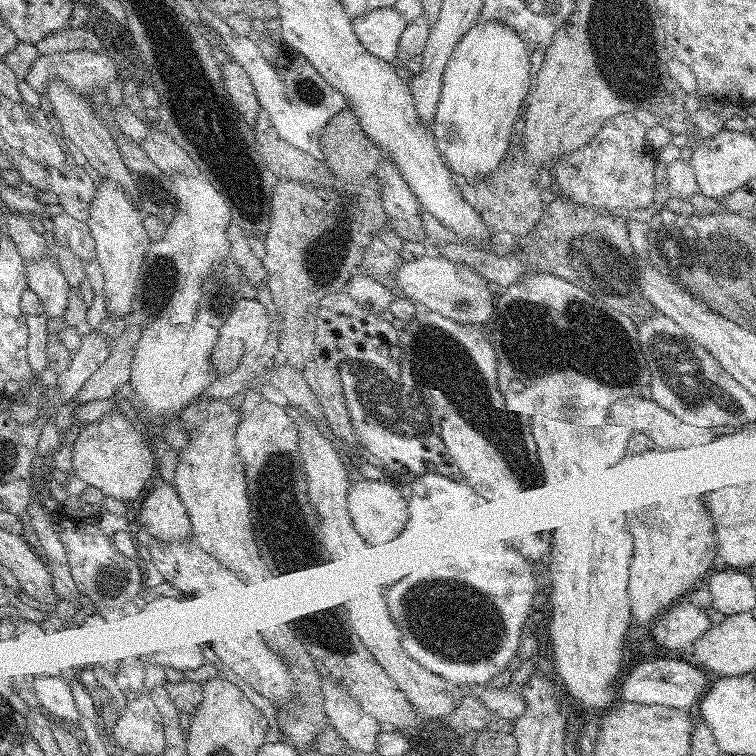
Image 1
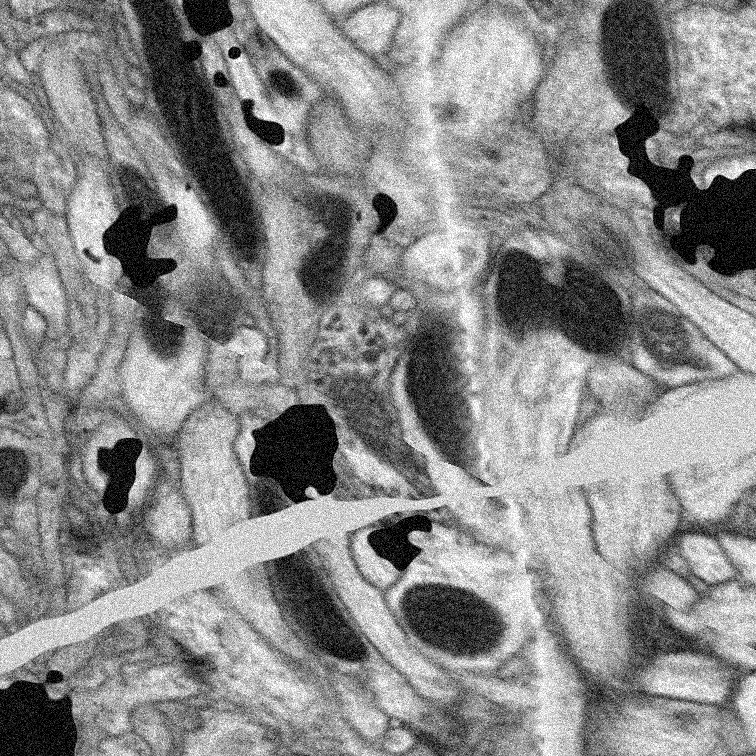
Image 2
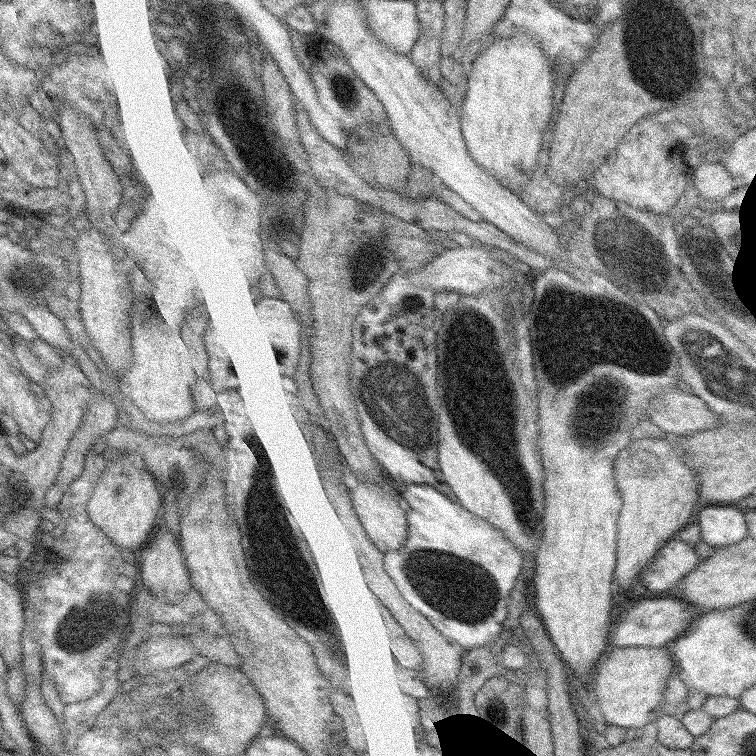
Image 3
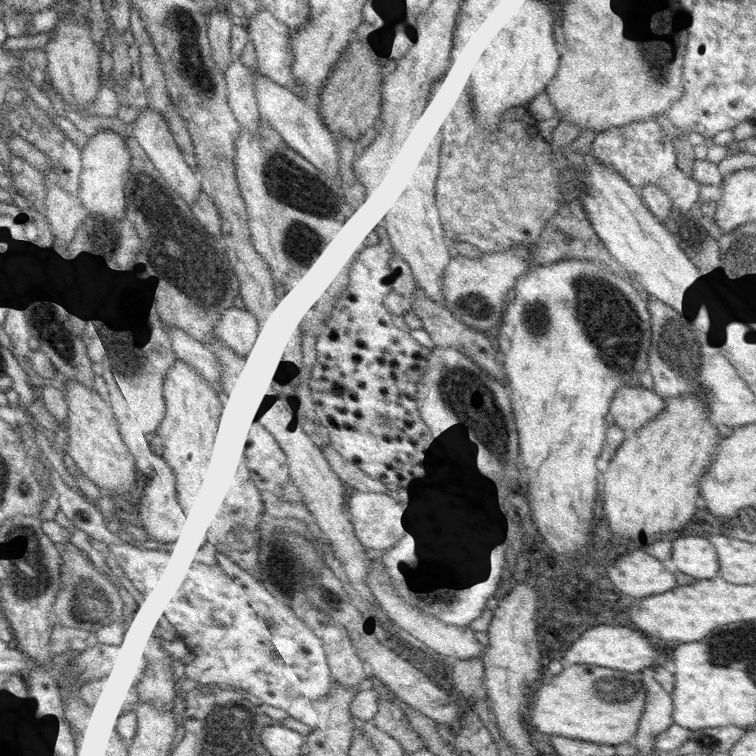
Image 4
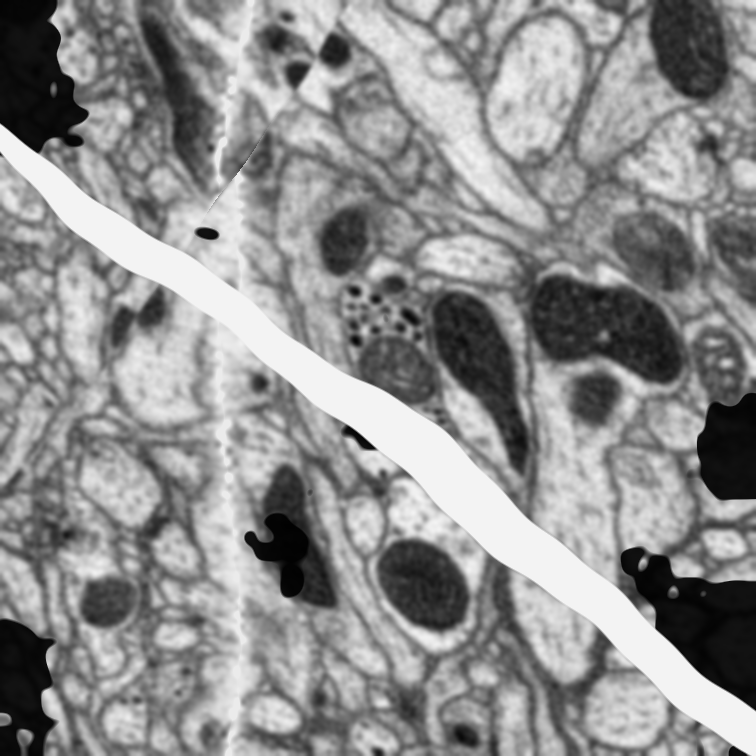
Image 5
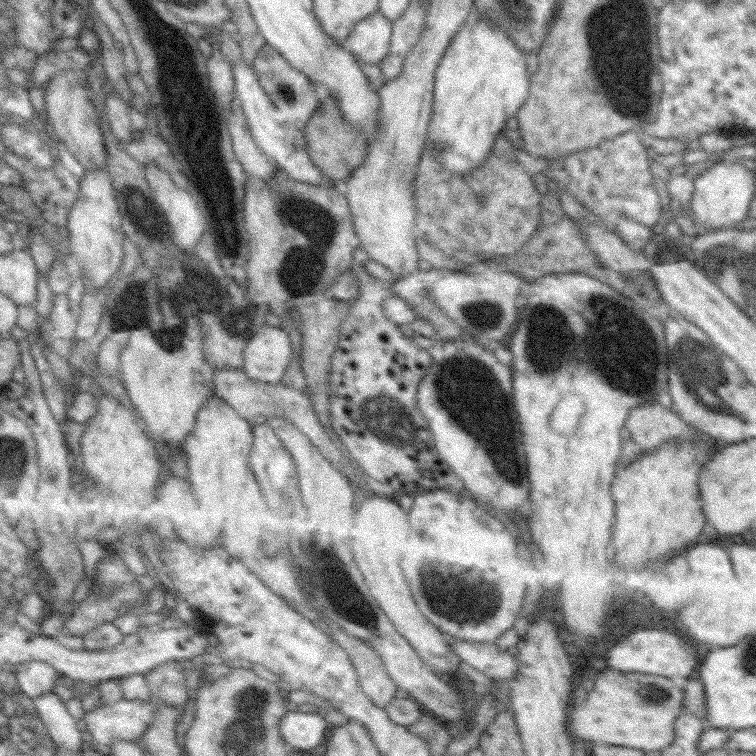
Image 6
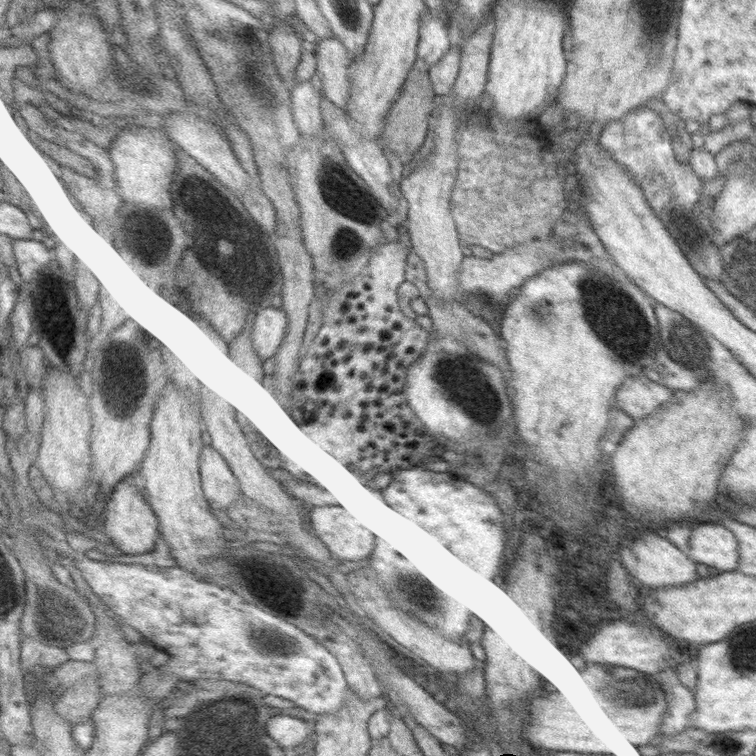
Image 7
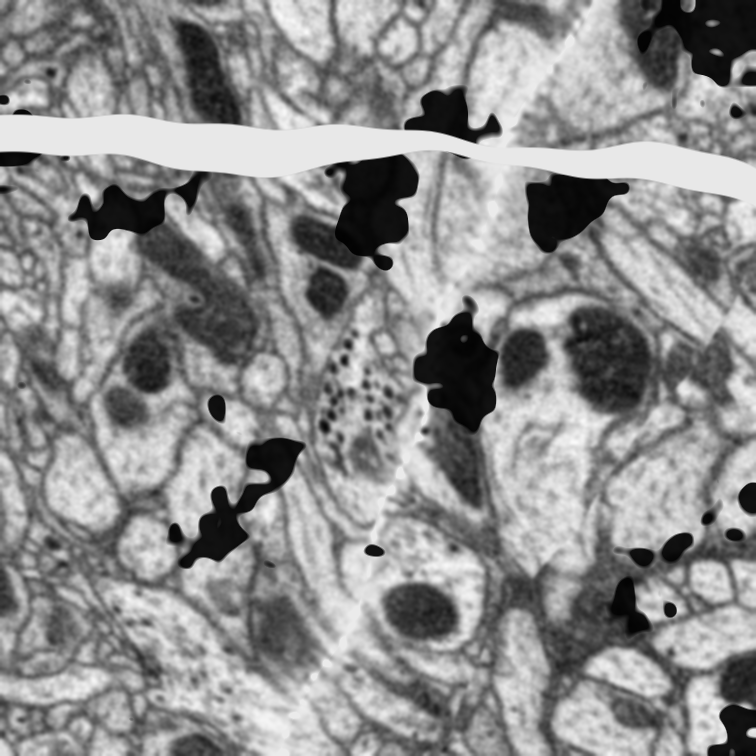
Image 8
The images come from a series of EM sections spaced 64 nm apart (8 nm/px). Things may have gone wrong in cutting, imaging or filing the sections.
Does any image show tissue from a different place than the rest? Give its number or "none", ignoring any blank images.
none

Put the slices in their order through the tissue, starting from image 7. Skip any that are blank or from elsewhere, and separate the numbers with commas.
7, 4, 8, 6, 2, 1, 5, 3

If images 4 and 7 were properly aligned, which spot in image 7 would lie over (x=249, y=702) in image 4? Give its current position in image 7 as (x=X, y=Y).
(x=251, y=694)

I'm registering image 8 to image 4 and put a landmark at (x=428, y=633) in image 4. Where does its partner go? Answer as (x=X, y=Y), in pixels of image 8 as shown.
(x=422, y=661)

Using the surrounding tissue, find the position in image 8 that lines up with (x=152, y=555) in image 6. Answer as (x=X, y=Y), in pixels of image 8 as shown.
(x=97, y=593)

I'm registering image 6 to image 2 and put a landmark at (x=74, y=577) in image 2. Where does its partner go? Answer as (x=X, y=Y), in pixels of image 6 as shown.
(x=97, y=570)

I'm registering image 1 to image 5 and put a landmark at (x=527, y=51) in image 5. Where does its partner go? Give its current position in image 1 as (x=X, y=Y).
(x=468, y=71)

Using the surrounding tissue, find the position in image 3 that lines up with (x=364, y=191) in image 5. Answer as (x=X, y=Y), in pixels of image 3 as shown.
(x=382, y=214)

